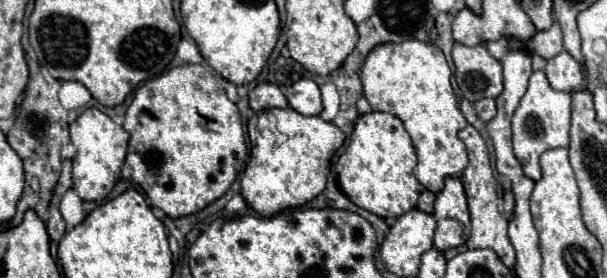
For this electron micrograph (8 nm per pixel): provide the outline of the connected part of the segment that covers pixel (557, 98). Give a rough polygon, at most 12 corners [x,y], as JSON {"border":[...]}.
{"border":[[534,71],[512,117],[514,155],[542,177],[546,149],[568,147],[572,95]]}

